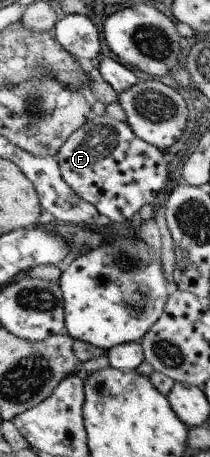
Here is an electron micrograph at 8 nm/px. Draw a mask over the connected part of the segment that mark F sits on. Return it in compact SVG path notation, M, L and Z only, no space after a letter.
M107 114L92 115L77 131L71 133L67 141L59 148L55 158L59 164L63 181L85 201L95 206L101 220L110 223L129 221L147 203L155 203L157 195L163 191L167 181L167 163L163 153L139 139L127 122L111 119Z

